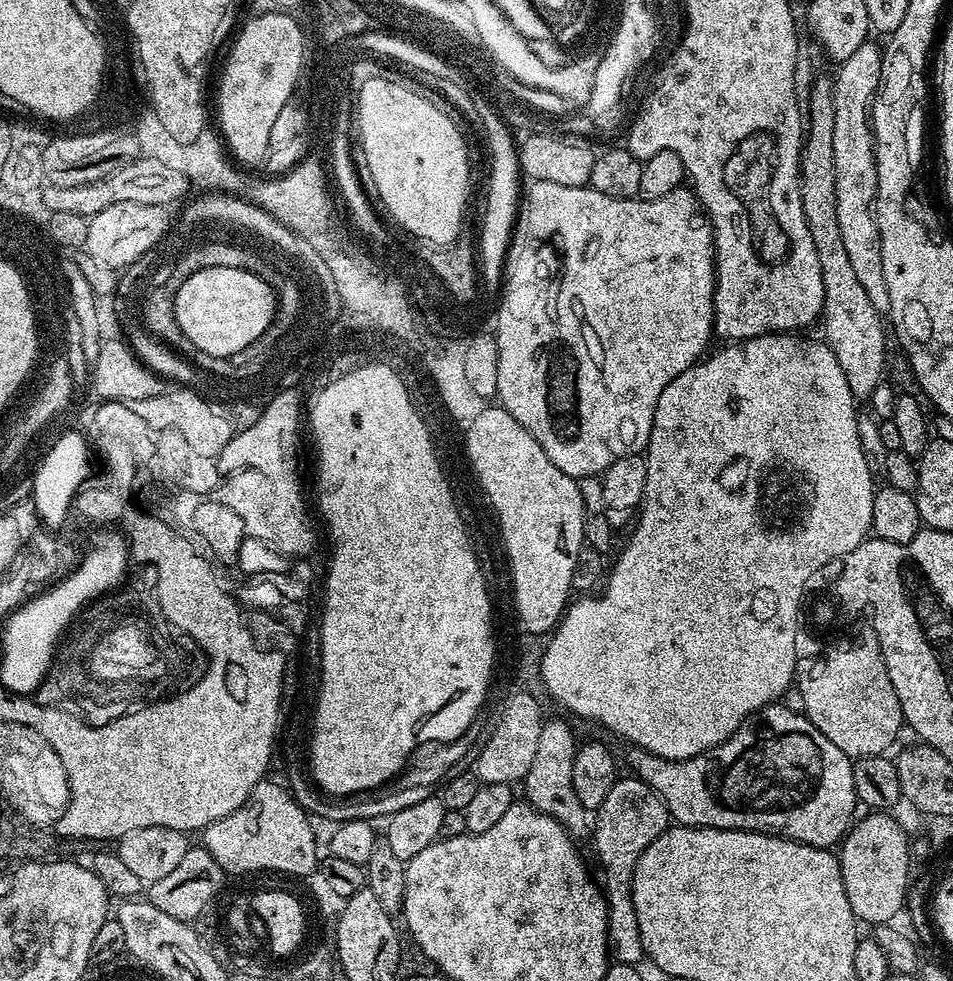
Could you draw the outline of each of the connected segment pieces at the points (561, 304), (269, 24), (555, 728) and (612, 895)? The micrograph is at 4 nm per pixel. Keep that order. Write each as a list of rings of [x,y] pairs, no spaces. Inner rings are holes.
[[[541,180],[525,183],[520,197],[520,207],[516,214],[516,226],[512,229],[512,243],[508,245],[508,254],[502,264],[503,272],[502,284],[508,288],[508,298],[499,297],[499,300],[504,303],[504,312],[498,310],[497,318],[494,321],[494,335],[498,342],[498,390],[496,391],[496,396],[502,407],[535,438],[538,446],[542,446],[542,450],[546,450],[546,458],[550,458],[550,462],[554,462],[554,466],[558,466],[558,470],[562,470],[562,474],[566,474],[567,476],[579,478],[582,476],[602,474],[618,458],[639,453],[648,443],[648,435],[652,432],[654,410],[656,409],[656,403],[662,394],[662,390],[666,390],[666,386],[670,386],[670,382],[674,382],[674,378],[678,378],[678,374],[682,374],[691,364],[695,364],[697,360],[701,359],[709,351],[708,343],[714,340],[716,311],[714,310],[714,302],[712,299],[716,293],[716,247],[714,246],[714,238],[712,237],[712,222],[708,219],[707,212],[700,207],[700,202],[696,199],[695,192],[692,191],[691,187],[682,186],[662,198],[654,198],[653,200],[642,200],[639,198],[615,200],[606,194],[602,194],[598,190],[594,190],[591,186],[582,188],[558,186],[558,182],[542,182]],[[578,372],[594,372],[594,374],[582,374],[582,378],[580,378],[582,430],[580,430],[580,436],[576,438],[576,444],[574,444],[574,442],[570,442],[570,414],[574,416],[574,428],[576,428],[576,422],[578,422],[576,418],[580,418],[580,412],[578,412],[578,406],[576,406],[578,404]]]
[[[262,12],[251,18],[253,20],[246,21],[244,29],[237,34],[236,41],[228,52],[228,61],[224,64],[224,73],[220,76],[219,131],[227,151],[244,166],[260,164],[270,155],[270,130],[278,119],[282,106],[286,106],[293,91],[292,80],[296,80],[302,63],[302,33],[294,18],[282,12]]]
[[[545,719],[534,762],[522,781],[522,789],[528,795],[525,796],[527,803],[542,814],[554,818],[573,838],[587,837],[590,832],[589,809],[584,808],[582,802],[578,802],[578,794],[574,794],[574,758],[577,747],[578,739],[566,721]]]
[[[628,774],[626,778],[618,778],[614,786],[610,786],[610,794],[602,801],[602,806],[595,809],[594,827],[590,832],[590,841],[596,847],[596,860],[604,867],[602,888],[604,901],[608,903],[608,939],[610,952],[621,964],[639,965],[645,959],[642,946],[642,934],[638,930],[638,914],[634,914],[632,898],[632,879],[634,866],[638,866],[638,858],[670,827],[668,808],[662,798],[646,782],[637,780]]]

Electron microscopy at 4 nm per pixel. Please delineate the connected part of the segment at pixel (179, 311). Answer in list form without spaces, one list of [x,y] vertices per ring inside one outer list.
[[[214,266],[190,274],[190,278],[178,286],[174,314],[193,349],[219,358],[231,358],[267,330],[276,316],[277,298],[273,285],[268,285],[261,276],[246,269]]]

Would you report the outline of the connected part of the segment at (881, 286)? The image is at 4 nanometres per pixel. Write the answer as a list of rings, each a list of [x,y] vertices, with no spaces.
[[[865,42],[850,54],[850,58],[839,61],[840,68],[832,80],[834,94],[834,182],[838,196],[838,230],[842,233],[842,246],[850,257],[854,275],[858,283],[866,289],[870,302],[874,302],[874,310],[887,314],[890,310],[890,290],[886,290],[886,274],[882,274],[882,246],[880,245],[880,231],[876,225],[876,145],[872,139],[870,123],[870,109],[872,100],[878,90],[878,82],[882,74],[882,58],[884,57],[881,45]]]

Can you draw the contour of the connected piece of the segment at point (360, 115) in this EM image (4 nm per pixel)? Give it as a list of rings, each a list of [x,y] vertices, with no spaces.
[[[370,78],[360,92],[360,97],[355,104],[354,124],[360,127],[360,144],[364,147],[364,160],[368,163],[368,172],[372,175],[372,184],[376,187],[376,192],[380,195],[382,203],[388,207],[388,212],[409,232],[412,236],[417,236],[420,240],[429,240],[432,246],[447,246],[462,234],[460,223],[464,220],[464,207],[468,204],[468,148],[464,145],[464,136],[460,133],[460,128],[439,108],[436,104],[431,104],[424,96],[419,96],[416,92],[411,92],[406,86],[407,83],[384,81],[382,78]]]

